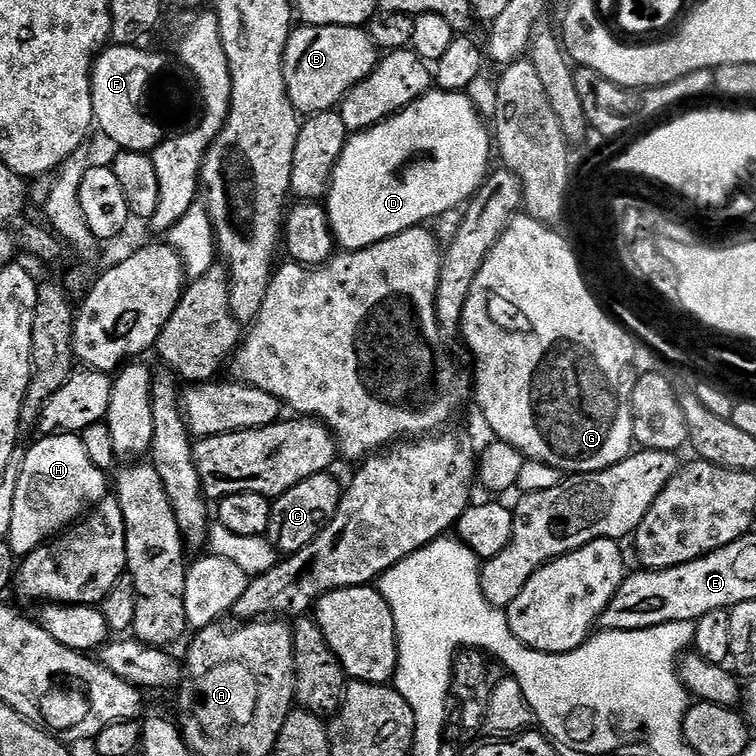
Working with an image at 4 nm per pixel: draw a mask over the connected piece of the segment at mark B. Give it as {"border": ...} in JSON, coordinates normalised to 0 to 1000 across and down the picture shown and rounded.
{"border":[[[463,34],[388,36],[376,67],[378,119],[393,149],[443,144],[455,126],[485,103],[500,83],[500,65],[481,37]]]}

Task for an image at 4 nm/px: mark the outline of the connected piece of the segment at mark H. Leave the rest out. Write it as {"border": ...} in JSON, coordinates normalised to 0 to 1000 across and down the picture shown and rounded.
{"border":[[[104,575],[60,577],[49,581],[49,587],[34,597],[34,611],[21,627],[21,647],[16,660],[13,701],[9,706],[13,728],[22,738],[37,735],[46,725],[53,725],[75,706],[107,687],[118,675],[127,671],[146,651],[146,635],[119,604],[114,602],[114,590],[108,590]]]}

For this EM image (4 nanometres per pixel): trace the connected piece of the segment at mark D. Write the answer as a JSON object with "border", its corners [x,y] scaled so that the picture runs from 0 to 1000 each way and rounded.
{"border":[[[573,119],[563,123],[561,127],[556,128],[556,131],[550,132],[541,143],[534,143],[529,148],[524,149],[522,153],[516,155],[513,159],[508,159],[503,164],[497,164],[492,169],[484,171],[481,175],[472,175],[470,177],[462,179],[460,187],[458,188],[458,193],[452,198],[452,204],[447,209],[447,214],[444,216],[444,224],[442,225],[442,230],[439,231],[439,245],[434,249],[434,258],[431,261],[431,279],[434,282],[434,292],[437,294],[437,299],[439,300],[439,310],[446,324],[451,323],[451,329],[463,332],[463,333],[472,333],[474,331],[479,331],[480,328],[488,328],[492,323],[499,323],[500,320],[505,320],[511,315],[516,315],[521,310],[532,310],[537,304],[542,304],[544,302],[554,302],[562,294],[561,291],[571,291],[575,286],[587,286],[591,283],[597,275],[603,275],[612,271],[615,267],[619,267],[626,259],[628,259],[631,250],[635,247],[638,242],[640,242],[640,237],[646,233],[648,228],[648,220],[646,216],[649,214],[651,206],[653,212],[653,180],[652,176],[648,173],[647,165],[646,169],[643,165],[642,155],[636,153],[634,148],[630,147],[630,142],[624,139],[622,135],[622,130],[614,122],[583,122],[581,119]]]}

